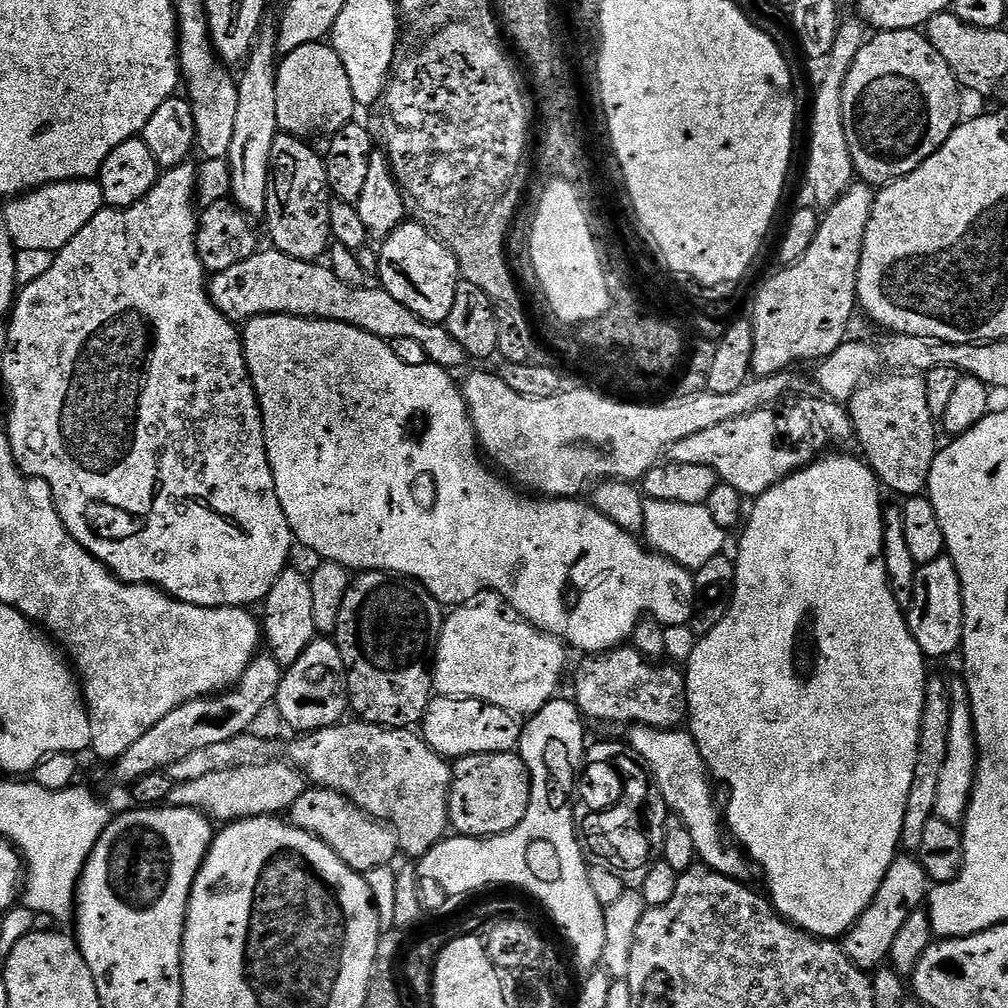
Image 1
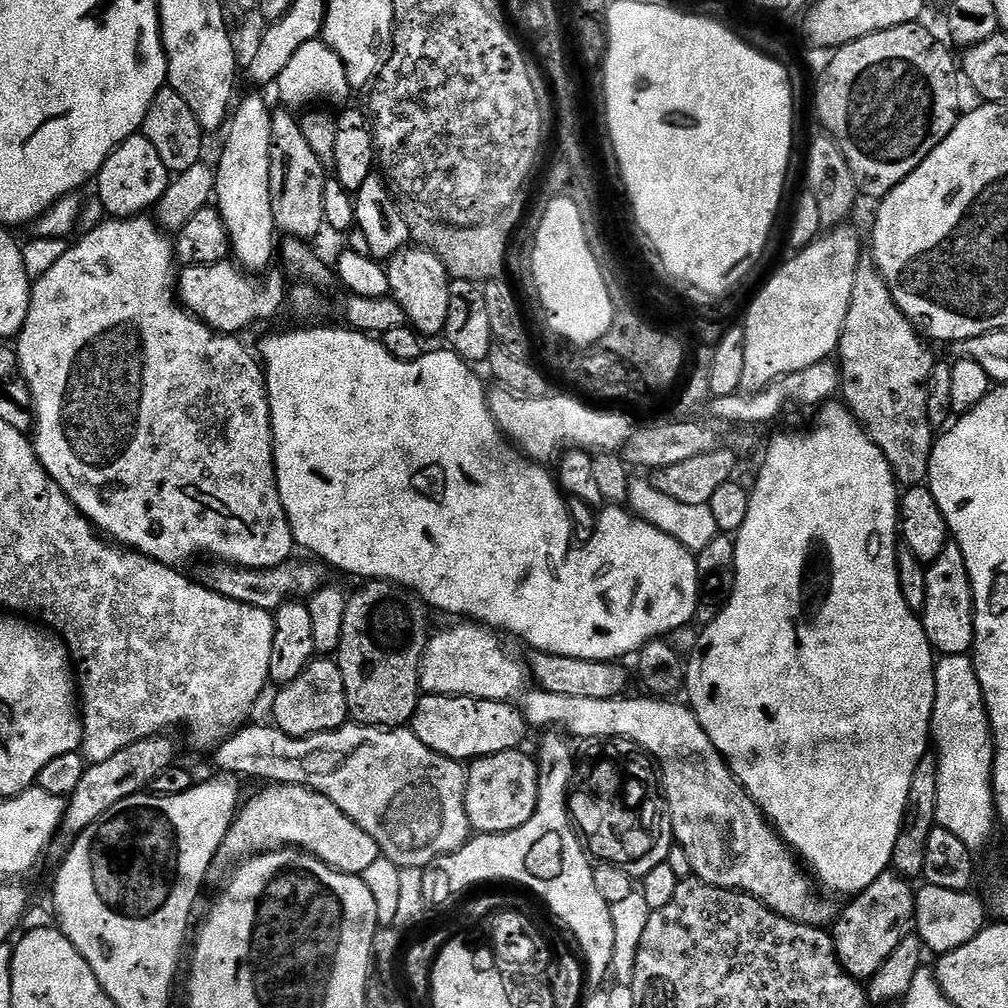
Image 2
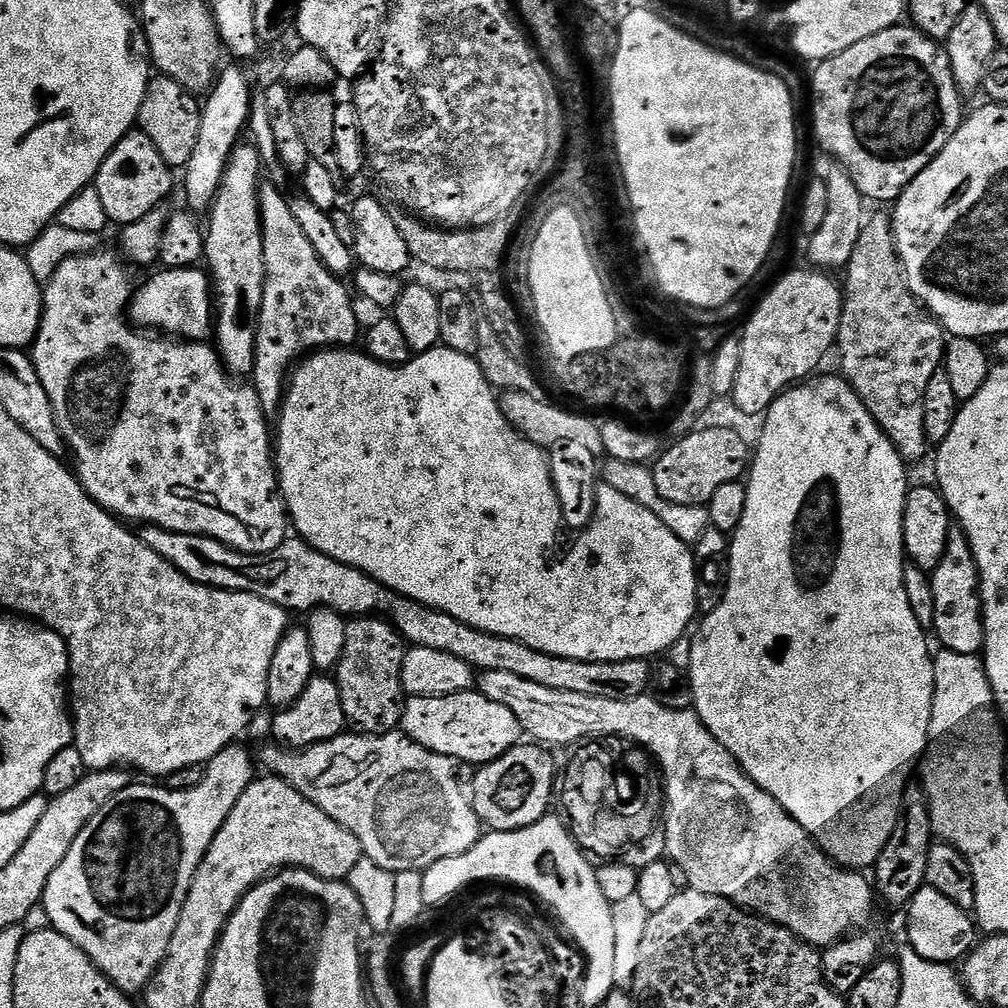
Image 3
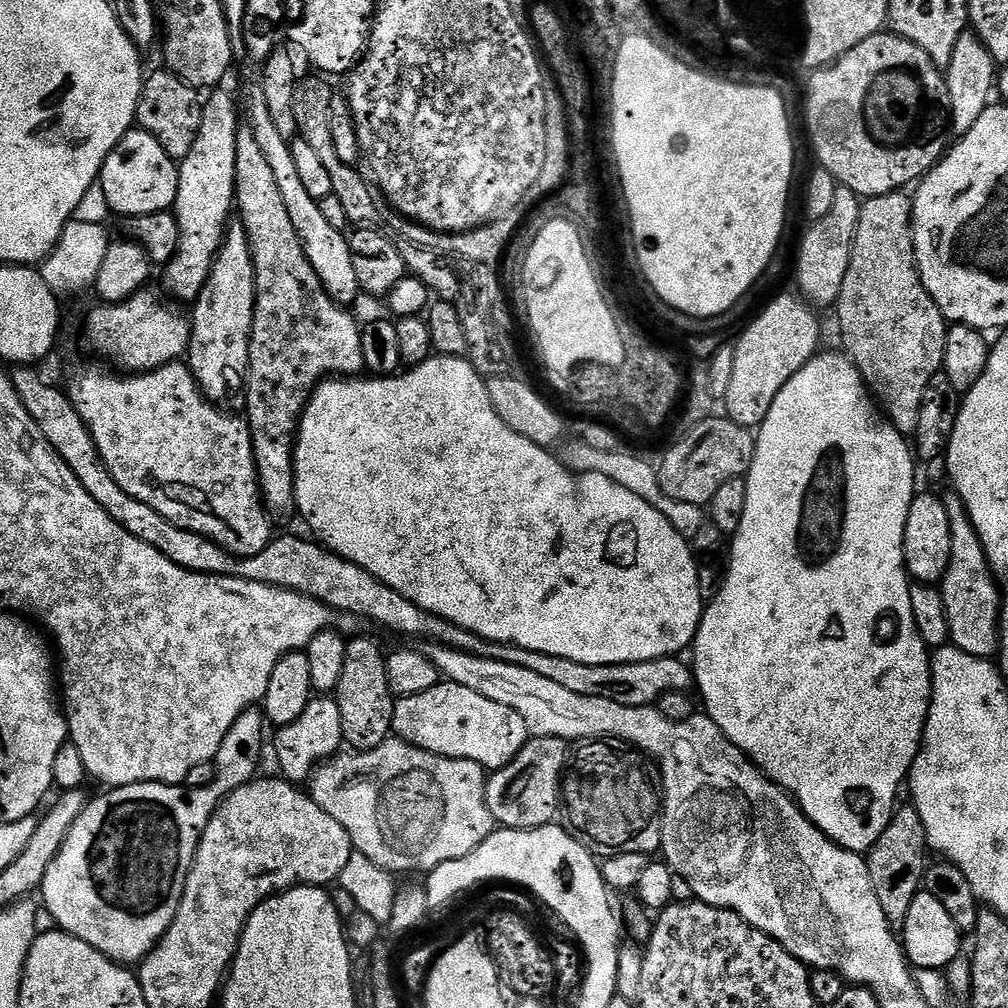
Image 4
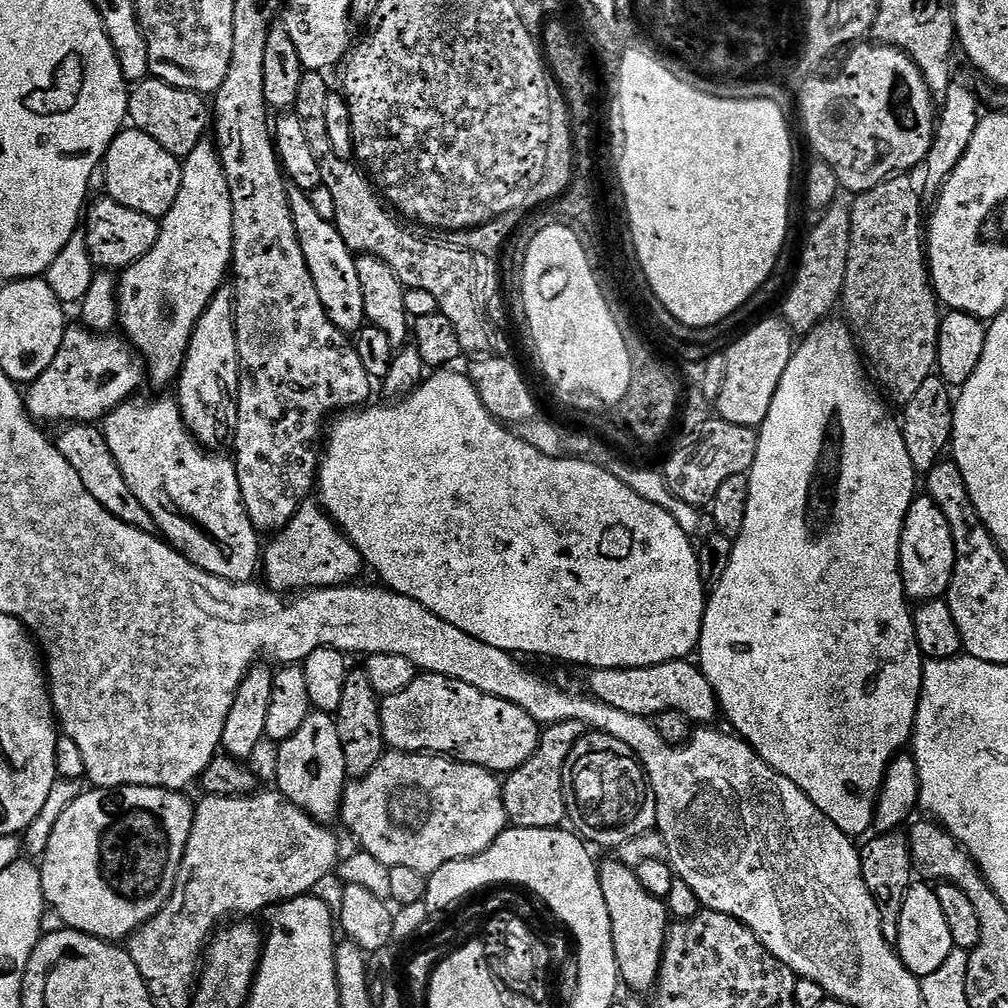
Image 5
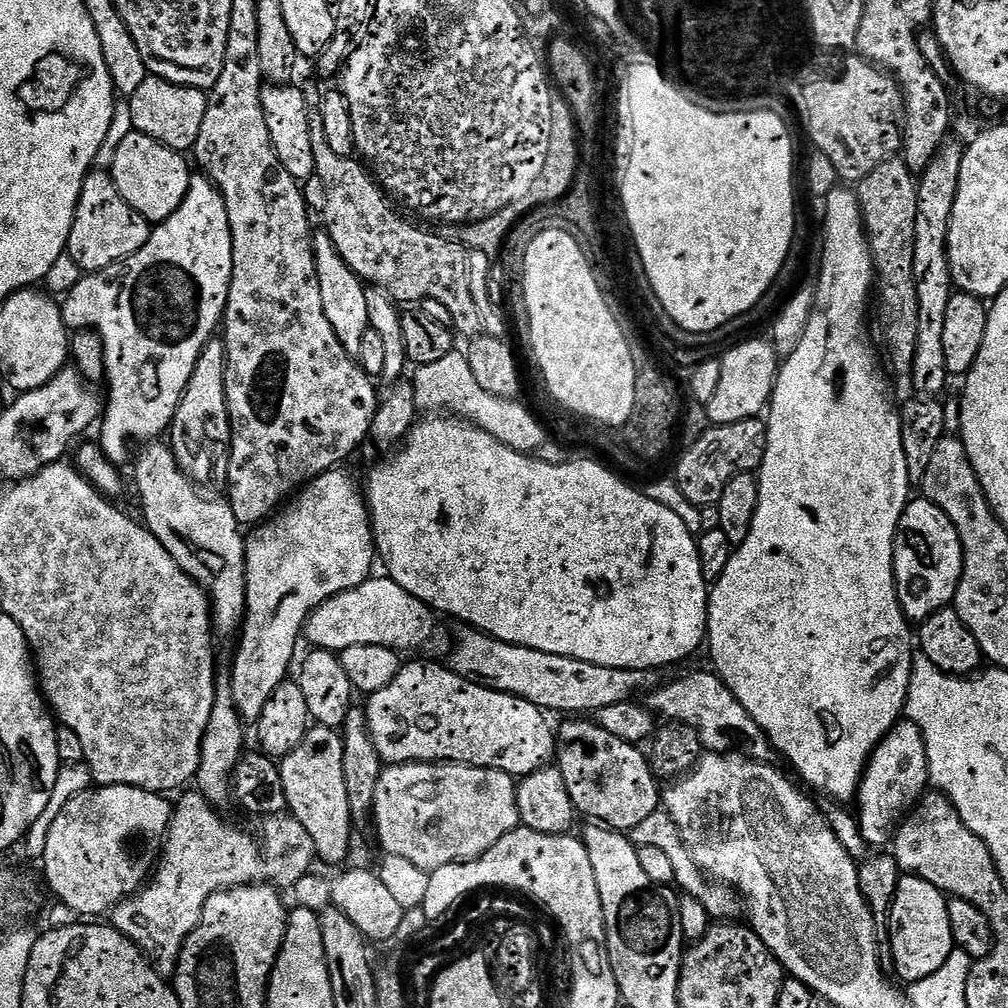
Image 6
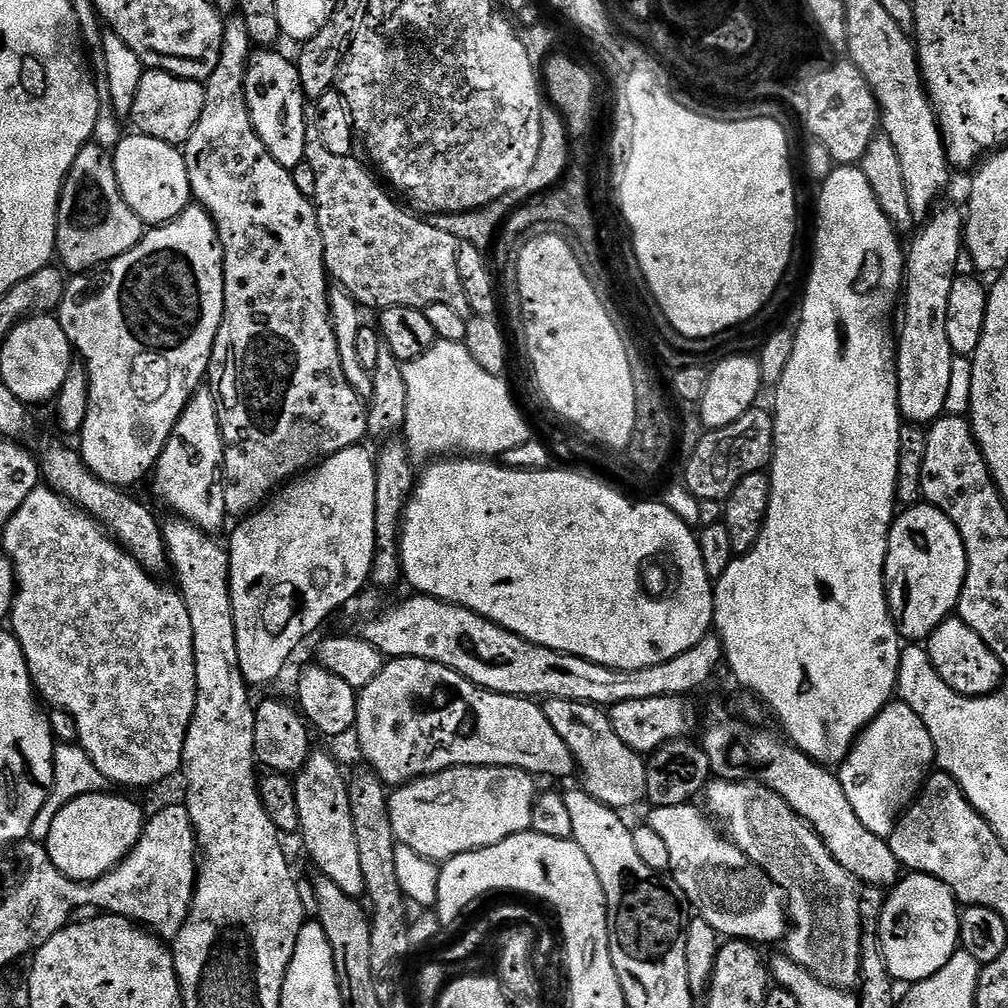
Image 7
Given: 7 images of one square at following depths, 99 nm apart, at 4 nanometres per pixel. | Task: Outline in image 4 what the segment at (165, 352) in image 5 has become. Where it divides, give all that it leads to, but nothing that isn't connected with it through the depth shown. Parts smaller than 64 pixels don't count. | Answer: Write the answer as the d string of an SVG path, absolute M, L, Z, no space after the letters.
M216 90L212 96L203 101L202 126L198 126L198 138L194 138L194 146L190 154L179 161L180 181L178 182L178 198L174 205L174 215L178 222L180 231L180 245L176 255L163 265L164 288L176 300L188 300L195 302L200 296L202 286L210 274L212 264L216 261L218 250L224 241L225 231L230 223L230 217L234 212L234 201L236 198L236 131L240 127L236 100L228 92Z

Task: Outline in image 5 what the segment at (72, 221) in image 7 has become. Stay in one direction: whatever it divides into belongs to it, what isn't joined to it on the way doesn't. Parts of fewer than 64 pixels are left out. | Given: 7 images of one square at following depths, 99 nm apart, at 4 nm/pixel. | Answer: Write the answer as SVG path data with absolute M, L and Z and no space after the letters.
M104 194L87 205L82 233L89 248L89 256L97 269L123 270L154 250L154 242L158 242L160 233L160 220L154 216L138 214L138 210L130 210L130 206L122 206Z

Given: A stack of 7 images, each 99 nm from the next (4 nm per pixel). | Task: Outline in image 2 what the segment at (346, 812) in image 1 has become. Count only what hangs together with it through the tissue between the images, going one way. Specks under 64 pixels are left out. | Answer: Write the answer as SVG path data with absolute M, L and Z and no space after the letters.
M268 784L261 788L264 789L257 796L252 796L249 800L247 797L237 811L236 818L216 855L217 865L236 866L253 856L259 856L261 852L274 852L278 848L299 848L302 852L317 856L326 866L351 876L363 877L365 872L371 872L377 867L381 859L378 842L374 842L374 838L370 838L370 834L366 834L362 826L346 818L346 814L342 814L342 810L338 810L338 806L330 802L330 798L300 784Z

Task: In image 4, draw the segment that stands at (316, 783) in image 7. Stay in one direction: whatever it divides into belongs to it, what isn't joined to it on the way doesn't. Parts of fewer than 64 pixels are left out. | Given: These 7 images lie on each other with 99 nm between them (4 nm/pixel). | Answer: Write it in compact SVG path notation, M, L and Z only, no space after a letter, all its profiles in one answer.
M328 694L317 695L302 710L302 714L290 726L279 729L276 735L276 760L280 763L279 775L289 784L303 785L317 767L337 755L344 744L342 714L338 714L335 699Z

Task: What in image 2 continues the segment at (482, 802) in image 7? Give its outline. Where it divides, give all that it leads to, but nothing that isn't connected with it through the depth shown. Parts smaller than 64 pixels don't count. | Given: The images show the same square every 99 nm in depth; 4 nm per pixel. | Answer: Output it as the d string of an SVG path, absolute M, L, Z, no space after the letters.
M249 722L243 728L239 728L233 736L228 736L221 744L217 744L214 755L216 755L216 764L220 767L217 769L221 773L231 774L237 778L257 776L258 779L264 780L260 782L267 782L268 784L300 784L304 788L313 788L318 794L330 798L330 802L334 802L334 806L338 806L338 810L342 810L342 814L346 814L346 818L350 818L355 824L362 826L362 830L366 830L366 834L370 834L370 838L374 838L374 842L378 842L381 857L384 860L394 862L400 869L408 867L425 869L430 862L434 862L439 856L448 856L451 852L457 852L470 839L466 806L464 805L466 782L468 781L465 765L461 761L451 760L434 750L430 750L430 746L422 743L407 727L365 728L363 724L349 722L343 728L335 728L332 732L315 732L313 736L294 737L287 736L281 728L275 726L267 728L264 724Z

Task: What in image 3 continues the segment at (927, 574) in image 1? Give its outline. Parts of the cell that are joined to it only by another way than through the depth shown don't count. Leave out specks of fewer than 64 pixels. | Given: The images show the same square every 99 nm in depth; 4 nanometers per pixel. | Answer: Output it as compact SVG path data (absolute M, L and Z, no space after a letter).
M953 522L946 538L946 554L942 554L942 562L931 572L932 589L934 590L934 622L931 631L940 639L941 649L954 654L970 654L980 656L984 651L984 608L980 604L980 575L974 562L974 554L970 550L970 542L963 528Z

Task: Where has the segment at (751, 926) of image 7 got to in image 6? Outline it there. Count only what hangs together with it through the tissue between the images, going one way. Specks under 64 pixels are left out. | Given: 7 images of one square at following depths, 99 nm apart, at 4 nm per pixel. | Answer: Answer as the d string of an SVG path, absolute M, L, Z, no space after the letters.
M657 810L650 814L650 818L645 818L643 822L638 822L630 833L630 839L637 849L644 846L655 846L670 857L670 862L674 865L676 875L675 887L685 896L698 898L702 906L706 906L709 917L716 922L732 922L736 916L742 912L742 897L735 888L728 887L727 884L719 883L704 875L704 871L694 862L688 847L682 842L680 831L676 823L668 817L667 811Z

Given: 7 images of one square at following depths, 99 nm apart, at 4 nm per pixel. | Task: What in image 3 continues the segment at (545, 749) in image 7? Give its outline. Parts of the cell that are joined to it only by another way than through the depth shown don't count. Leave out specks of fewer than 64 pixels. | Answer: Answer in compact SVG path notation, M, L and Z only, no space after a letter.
M479 690L446 694L442 698L407 697L404 713L400 716L399 731L418 746L434 754L454 758L464 766L489 764L522 740L522 729L514 713L499 702L490 702L490 698L486 698Z

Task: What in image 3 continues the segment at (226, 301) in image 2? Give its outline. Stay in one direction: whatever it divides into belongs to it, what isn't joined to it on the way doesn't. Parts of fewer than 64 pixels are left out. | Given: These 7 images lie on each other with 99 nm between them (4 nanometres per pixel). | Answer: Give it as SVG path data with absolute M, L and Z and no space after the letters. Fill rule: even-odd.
M161 267L144 285L133 291L127 315L144 330L155 330L168 338L204 342L214 328L212 281L203 267ZM152 328L157 328L152 329ZM160 331L160 332L159 332Z

